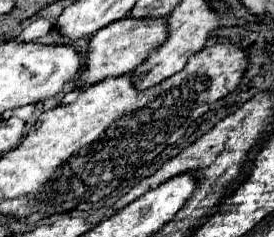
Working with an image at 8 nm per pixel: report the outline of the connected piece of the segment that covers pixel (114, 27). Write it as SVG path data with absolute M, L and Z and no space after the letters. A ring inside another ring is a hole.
M123 17L119 21L109 23L107 27L99 29L93 37L91 37L91 45L89 45L89 55L85 61L85 71L81 71L81 77L77 81L79 87L83 85L93 85L103 81L105 77L117 77L123 73L133 71L135 67L139 67L153 51L157 51L161 47L161 43L165 43L169 35L169 25L167 19L157 17L145 17L145 19L137 19L137 17Z

